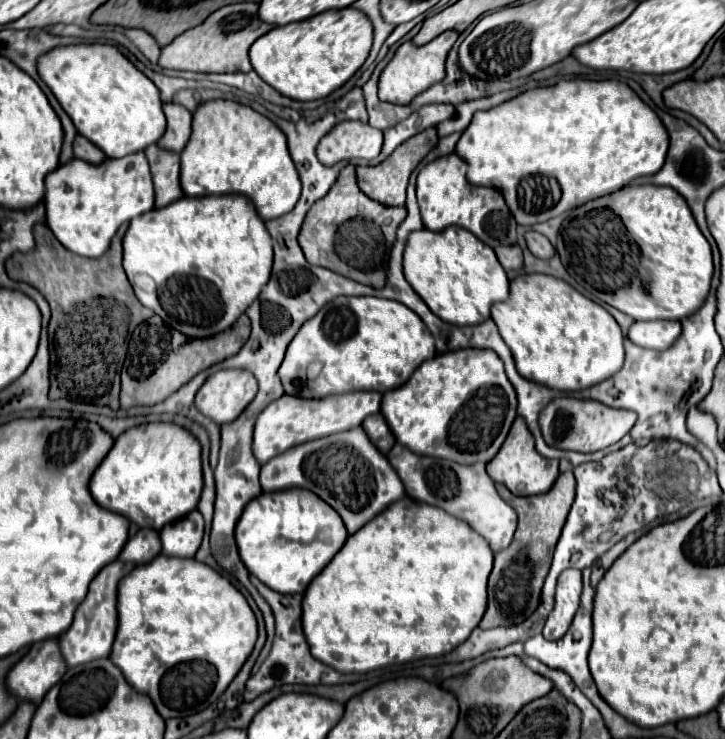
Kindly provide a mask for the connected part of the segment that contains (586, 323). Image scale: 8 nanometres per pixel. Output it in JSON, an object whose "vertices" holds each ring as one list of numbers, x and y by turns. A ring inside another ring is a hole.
{"vertices":[[518,275,510,283,508,301,492,305,492,319,512,351,518,373,550,389,582,391,610,379,624,365,624,335,616,319,562,279]]}

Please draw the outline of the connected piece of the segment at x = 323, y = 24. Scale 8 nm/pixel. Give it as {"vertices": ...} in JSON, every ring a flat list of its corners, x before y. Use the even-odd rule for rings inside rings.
{"vertices":[[346,7,314,15,300,23,274,27,250,47,250,63,260,79,280,95,296,101,314,101,342,87,362,67,370,47,370,19,354,7]]}

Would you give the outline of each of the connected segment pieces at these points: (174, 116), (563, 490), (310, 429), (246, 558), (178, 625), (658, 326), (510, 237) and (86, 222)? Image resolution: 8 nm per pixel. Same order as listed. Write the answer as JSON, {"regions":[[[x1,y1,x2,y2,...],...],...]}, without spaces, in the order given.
{"regions":[[[166,103,164,113,168,119,168,127,164,137,158,141,158,147,180,153,186,147,192,133,192,113,176,103]],[[570,471,560,473,548,493,534,497,516,497,500,483,496,485,496,491,512,509,516,509,518,529,514,533,510,549,504,549,504,553,498,553,494,557,494,569,488,579,488,609,480,621,482,629,518,625,536,611,540,603,540,591,552,563,556,541,576,495,576,479]],[[352,391,346,395,330,395,324,399,310,399,310,401,282,395,280,399,272,401,258,415,256,427,254,427,252,453,258,459,258,463,264,465,272,457,284,453,286,449,290,449,294,445,314,441,318,437,328,437,332,433,354,429,354,427,362,425,362,421,368,415,380,411,380,399,382,399,382,395,378,391]],[[286,489,254,497,236,525,236,543,246,569,266,587,286,595,304,593,308,583,342,549,346,537,348,533,338,513,306,489]],[[158,555,154,561,150,561,150,565,138,565,134,567,118,585,118,631,116,631,116,641,110,653,110,661,124,673,126,681,140,693,148,695,154,703,154,707,158,709,158,713,164,719,170,717,188,717,192,713,198,713,202,709,206,709,208,705,212,705,222,693,224,689,230,685,230,681,236,677,236,673,240,671,240,667,244,665,244,661,248,659,248,655,254,649,258,637,258,627,256,627,256,617,246,601,246,597,228,581,224,579,220,573,216,573,212,567,196,561,196,559,178,559,178,557,166,557,166,555]],[[636,321,628,339,640,347,664,351,674,345,680,335,680,321]],[[456,153,428,163,418,173,416,195,426,229,438,233,446,227,456,225,468,229,492,249,496,249,498,245,516,245,516,221,506,207,502,193,492,187,470,185,466,181,466,163]],[[144,153,122,159,106,159,102,165,90,165,72,159,46,177,46,221,56,239,72,253,98,259,110,247,122,223,154,209,154,189,150,167]]]}

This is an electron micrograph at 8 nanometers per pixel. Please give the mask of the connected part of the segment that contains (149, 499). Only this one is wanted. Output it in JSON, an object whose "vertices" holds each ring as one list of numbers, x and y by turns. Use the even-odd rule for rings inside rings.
{"vertices":[[146,423,124,431,90,479,90,493,100,507,152,529,194,511,200,491,200,443,174,423]]}

